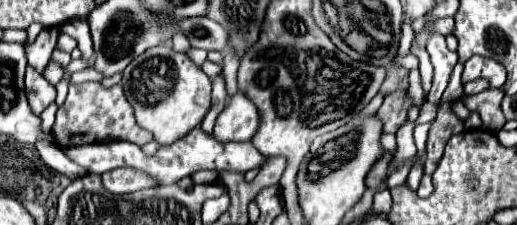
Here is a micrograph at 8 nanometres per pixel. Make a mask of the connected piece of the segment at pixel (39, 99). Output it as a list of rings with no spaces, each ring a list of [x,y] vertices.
[[[27,66],[25,74],[25,92],[33,112],[41,114],[53,100],[55,100],[55,86],[51,86],[35,68]]]

